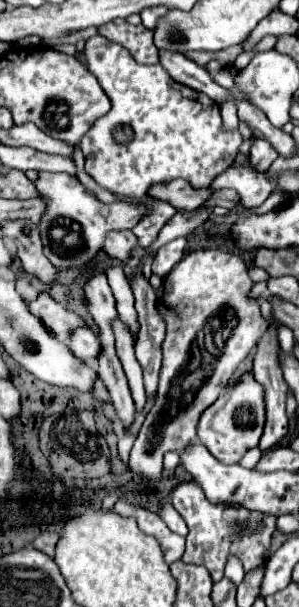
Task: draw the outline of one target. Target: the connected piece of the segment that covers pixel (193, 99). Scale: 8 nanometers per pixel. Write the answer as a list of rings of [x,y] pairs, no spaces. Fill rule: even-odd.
[[[100,34],[86,40],[84,52],[86,52],[88,70],[98,78],[100,86],[104,88],[104,92],[112,102],[110,112],[100,120],[96,120],[90,132],[86,132],[86,136],[80,142],[80,148],[86,156],[86,172],[102,188],[126,196],[144,196],[148,184],[164,182],[172,178],[182,178],[192,188],[208,188],[214,176],[224,172],[234,162],[234,156],[238,154],[238,148],[244,140],[240,130],[222,128],[220,106],[214,100],[202,96],[200,92],[194,92],[192,88],[186,88],[184,84],[178,84],[176,80],[170,80],[170,76],[166,76],[166,70],[160,64],[152,64],[152,66],[138,64],[126,48],[102,38]],[[118,126],[132,128],[134,138],[126,144],[116,142],[112,132]]]

